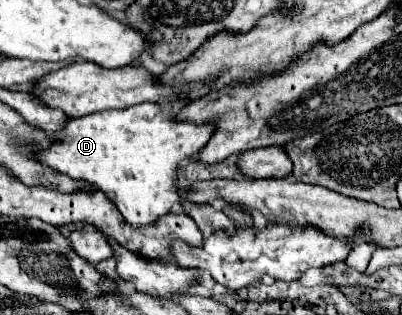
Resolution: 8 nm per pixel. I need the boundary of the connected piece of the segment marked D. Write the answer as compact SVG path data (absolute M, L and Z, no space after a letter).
M139 103L127 109L111 109L101 113L91 113L79 119L67 119L65 127L55 135L57 143L49 147L49 151L39 151L41 161L45 165L53 165L53 169L61 169L61 173L73 179L85 179L99 187L99 191L113 195L113 203L125 217L131 227L155 225L159 217L167 215L175 203L179 203L179 189L175 187L177 167L183 159L191 159L203 145L209 141L213 133L213 125L189 125L177 123L171 115L171 105L159 103Z

